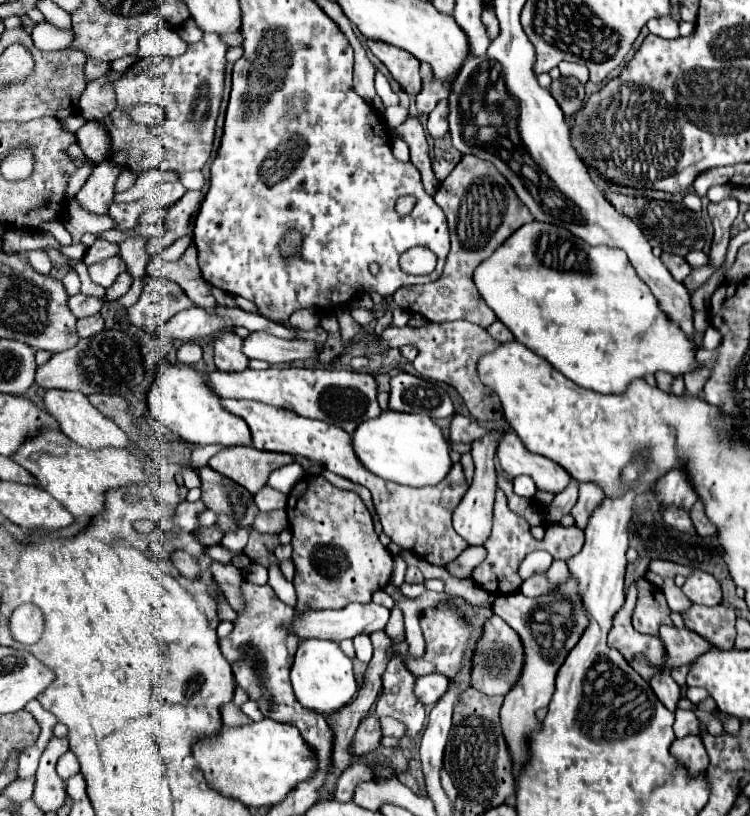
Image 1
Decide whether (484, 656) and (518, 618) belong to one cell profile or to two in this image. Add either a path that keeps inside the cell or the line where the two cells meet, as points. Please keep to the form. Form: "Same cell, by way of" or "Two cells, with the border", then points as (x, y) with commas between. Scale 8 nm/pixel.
Two cells, with the border (494, 615), (500, 616), (513, 628), (520, 636), (521, 644), (524, 648), (524, 663), (522, 663), (520, 676), (513, 688), (504, 697)

